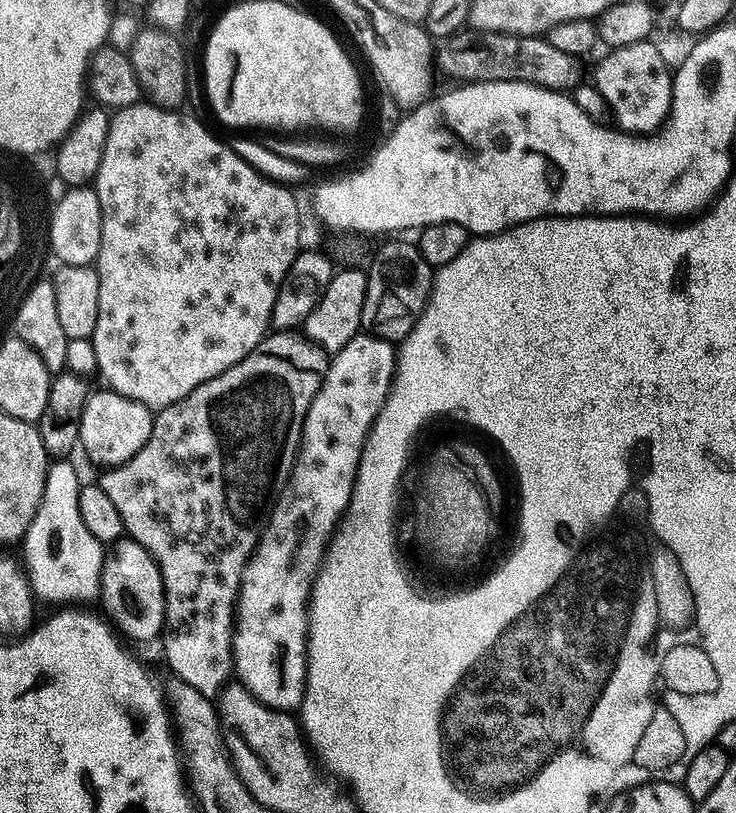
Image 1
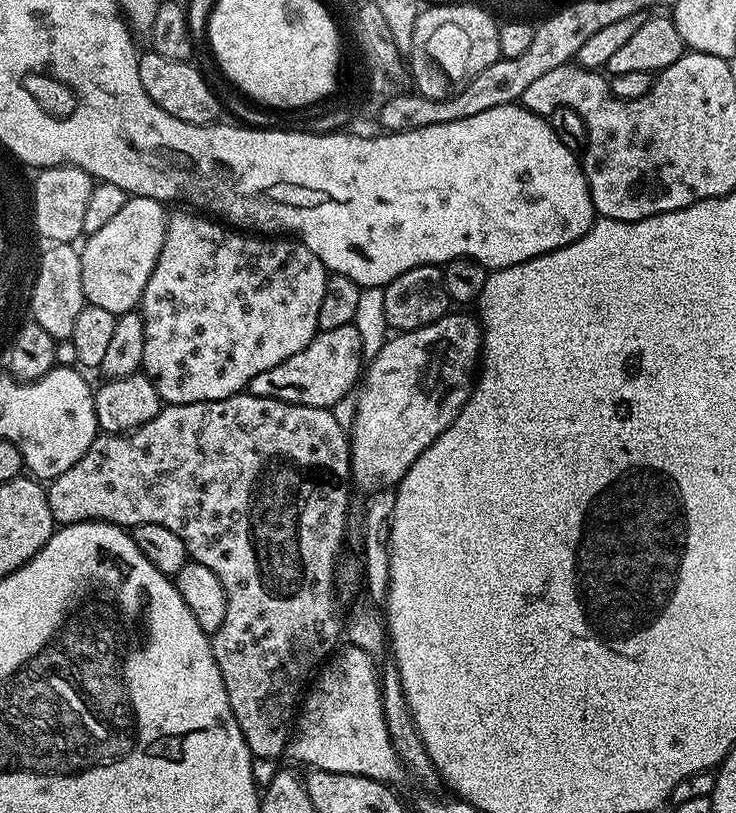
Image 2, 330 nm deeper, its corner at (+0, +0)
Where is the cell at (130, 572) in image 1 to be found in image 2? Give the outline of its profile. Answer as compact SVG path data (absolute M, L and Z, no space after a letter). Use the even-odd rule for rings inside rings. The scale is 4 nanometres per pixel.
M142 524L133 527L130 535L136 541L136 545L144 551L144 555L148 557L148 560L157 565L161 572L173 574L172 572L177 571L176 576L174 575L174 583L178 594L182 594L186 606L190 606L190 610L197 622L200 623L201 628L209 634L216 632L218 626L222 626L222 618L226 618L228 603L224 597L222 582L218 582L214 570L210 570L210 566L202 566L193 559L189 559L188 564L184 564L184 560L186 561L184 543L173 532L162 526Z

